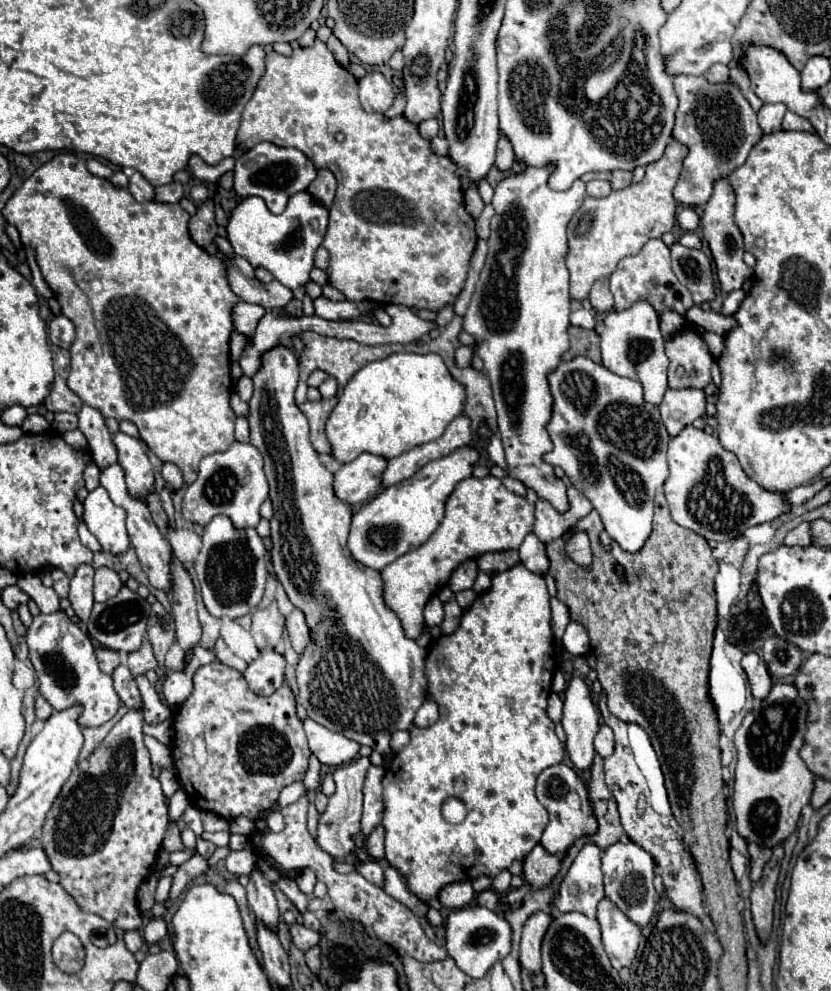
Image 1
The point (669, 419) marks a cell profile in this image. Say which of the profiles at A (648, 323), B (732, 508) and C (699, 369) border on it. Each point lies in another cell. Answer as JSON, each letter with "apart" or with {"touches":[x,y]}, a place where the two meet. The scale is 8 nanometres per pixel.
{"A":{"touches":[663,396]},"B":{"touches":[681,430]},"C":{"touches":[687,387]}}

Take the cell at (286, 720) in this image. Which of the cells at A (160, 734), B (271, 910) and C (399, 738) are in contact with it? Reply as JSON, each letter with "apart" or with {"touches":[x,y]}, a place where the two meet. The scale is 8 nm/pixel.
{"A":{"touches":[173,732]},"B":"apart","C":"apart"}

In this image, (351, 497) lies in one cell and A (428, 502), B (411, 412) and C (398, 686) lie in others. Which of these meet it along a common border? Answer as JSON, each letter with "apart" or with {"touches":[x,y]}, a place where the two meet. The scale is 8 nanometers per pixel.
{"A":{"touches":[370,499]},"B":{"touches":[365,452]},"C":{"touches":[338,497]}}

